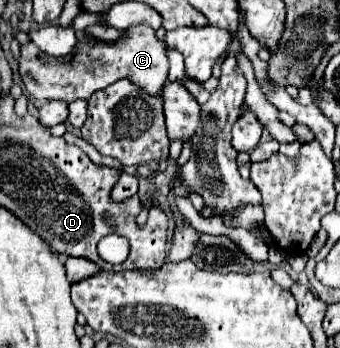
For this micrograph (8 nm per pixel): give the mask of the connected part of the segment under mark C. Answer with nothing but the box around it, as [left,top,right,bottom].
[18,23,168,103]

